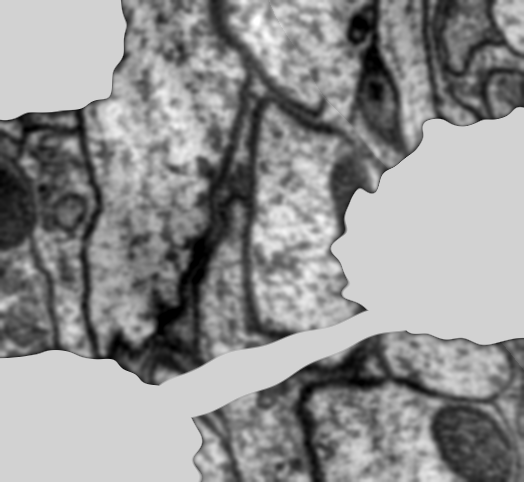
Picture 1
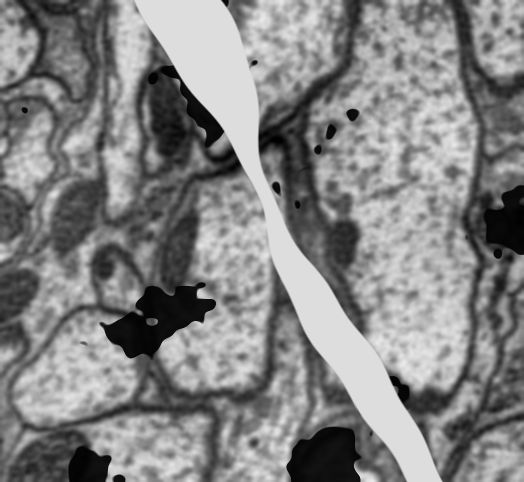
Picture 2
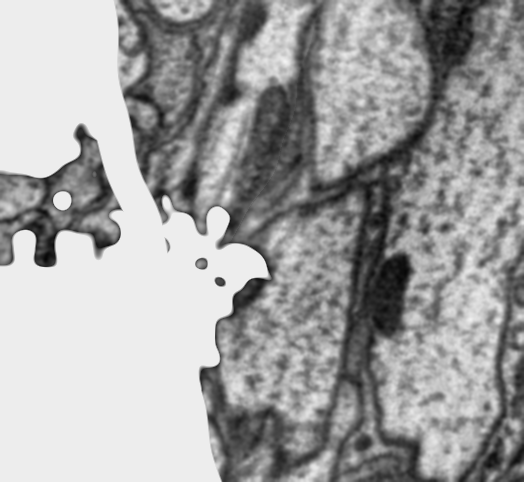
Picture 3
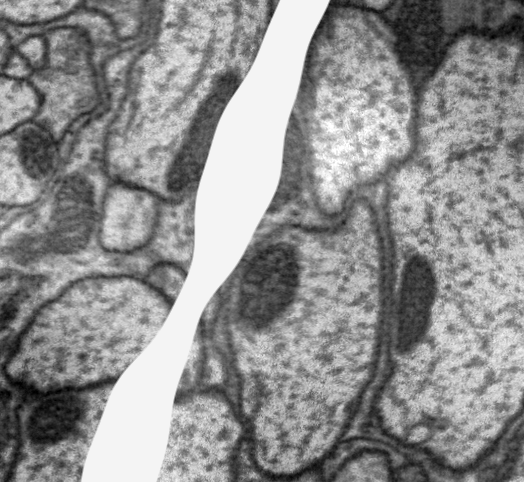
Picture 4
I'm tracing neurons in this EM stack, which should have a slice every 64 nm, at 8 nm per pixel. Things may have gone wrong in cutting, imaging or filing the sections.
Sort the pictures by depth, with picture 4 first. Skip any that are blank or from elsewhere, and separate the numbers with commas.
4, 3, 2, 1

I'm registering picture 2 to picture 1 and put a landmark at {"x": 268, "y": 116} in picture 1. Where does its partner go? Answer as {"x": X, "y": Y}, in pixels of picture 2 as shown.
{"x": 278, "y": 147}

